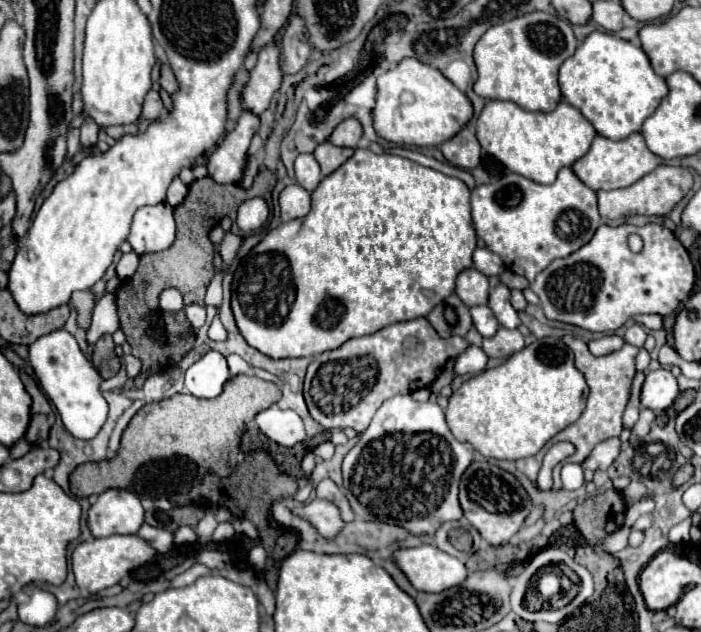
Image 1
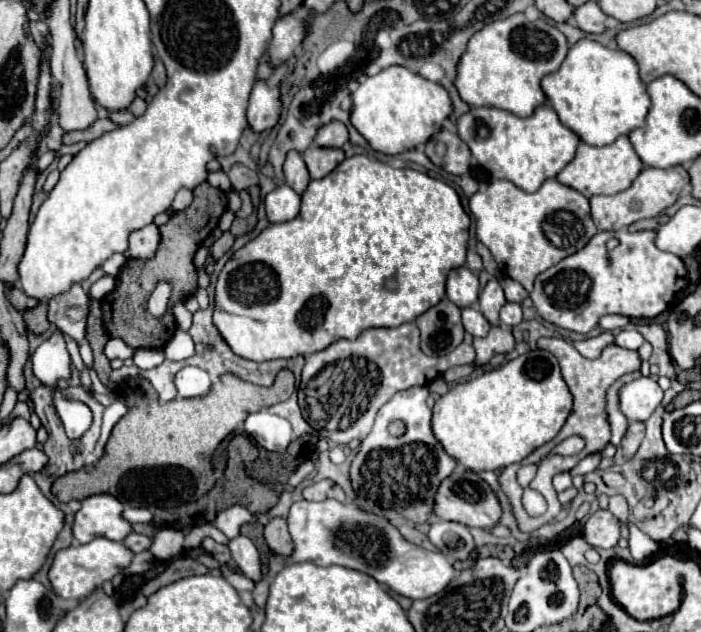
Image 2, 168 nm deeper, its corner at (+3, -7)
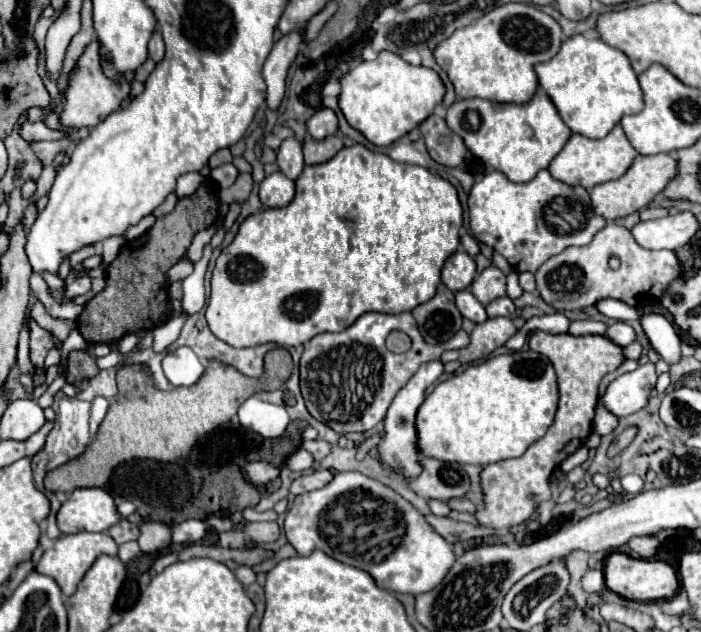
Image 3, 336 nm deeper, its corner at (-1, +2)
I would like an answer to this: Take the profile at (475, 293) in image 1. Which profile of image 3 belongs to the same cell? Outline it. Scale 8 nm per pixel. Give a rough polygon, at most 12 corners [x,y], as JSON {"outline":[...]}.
{"outline":[[454,251],[442,267],[450,291],[470,287],[476,277],[474,259]]}

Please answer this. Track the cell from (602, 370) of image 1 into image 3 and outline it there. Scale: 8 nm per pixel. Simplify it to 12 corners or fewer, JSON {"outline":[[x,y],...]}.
{"outline":[[534,331],[558,411],[522,457],[480,473],[480,525],[526,523],[552,471],[592,431],[600,379],[624,361],[602,335]]}

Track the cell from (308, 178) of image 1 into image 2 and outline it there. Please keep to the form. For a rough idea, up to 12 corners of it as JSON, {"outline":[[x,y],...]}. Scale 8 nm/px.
{"outline":[[288,152],[284,162],[288,186],[302,194],[310,174],[300,152]]}

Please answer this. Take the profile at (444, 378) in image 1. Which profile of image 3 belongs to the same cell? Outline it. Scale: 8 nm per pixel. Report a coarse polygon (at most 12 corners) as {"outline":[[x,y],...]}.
{"outline":[[510,317],[478,323],[470,345],[440,361],[476,363],[502,347],[516,327]]}

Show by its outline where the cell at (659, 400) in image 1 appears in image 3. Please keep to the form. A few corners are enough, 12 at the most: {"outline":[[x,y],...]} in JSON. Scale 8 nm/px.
{"outline":[[654,363],[624,373],[598,403],[616,417],[646,407]]}

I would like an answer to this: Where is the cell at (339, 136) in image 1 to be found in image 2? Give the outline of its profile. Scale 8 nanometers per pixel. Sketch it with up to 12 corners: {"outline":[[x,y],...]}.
{"outline":[[334,120],[318,130],[314,142],[324,148],[342,148],[348,128]]}

